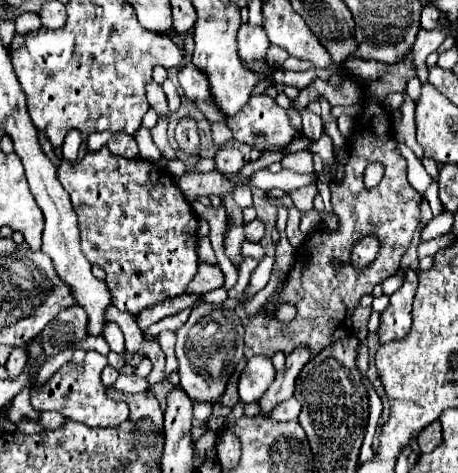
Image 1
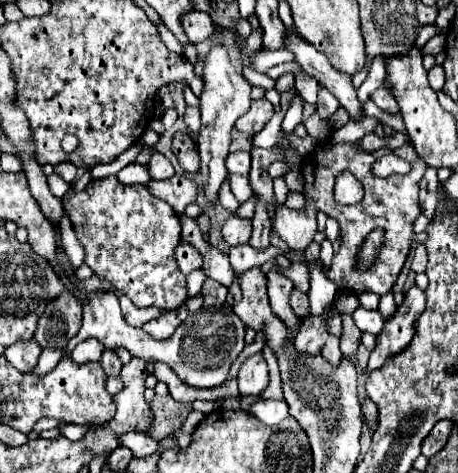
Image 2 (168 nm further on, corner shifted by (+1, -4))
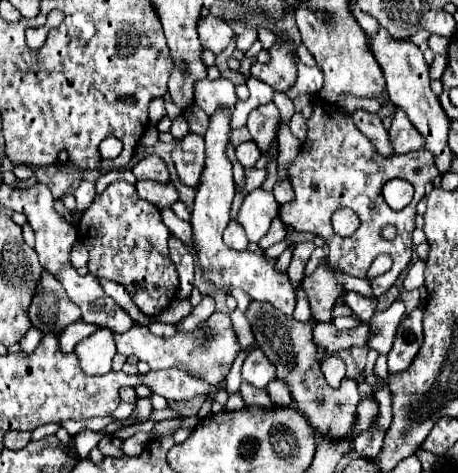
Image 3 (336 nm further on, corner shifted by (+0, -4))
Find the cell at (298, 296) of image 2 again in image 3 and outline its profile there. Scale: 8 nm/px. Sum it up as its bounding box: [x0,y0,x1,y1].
[190,110,296,316]

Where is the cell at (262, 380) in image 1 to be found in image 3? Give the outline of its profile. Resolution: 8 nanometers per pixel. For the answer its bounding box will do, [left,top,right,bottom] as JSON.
[242,348,276,388]

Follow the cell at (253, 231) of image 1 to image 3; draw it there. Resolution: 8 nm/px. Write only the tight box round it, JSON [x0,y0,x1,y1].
[224,222,248,250]

